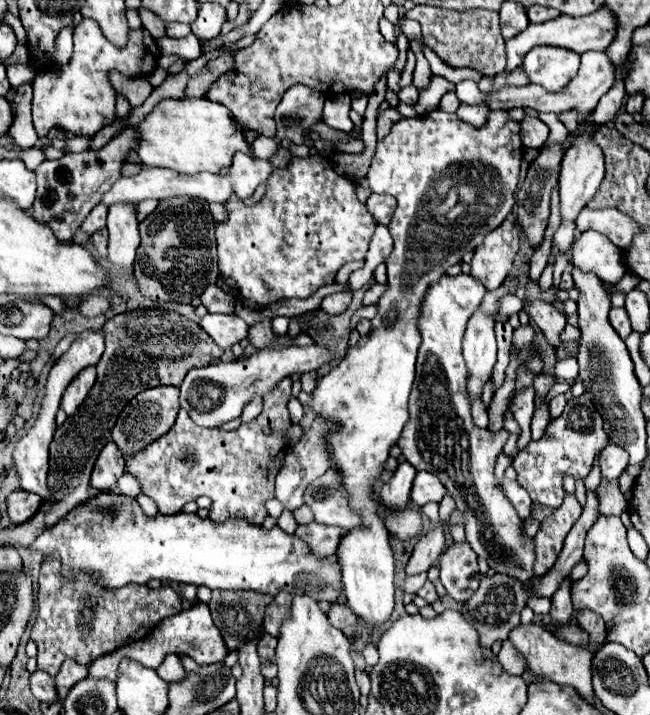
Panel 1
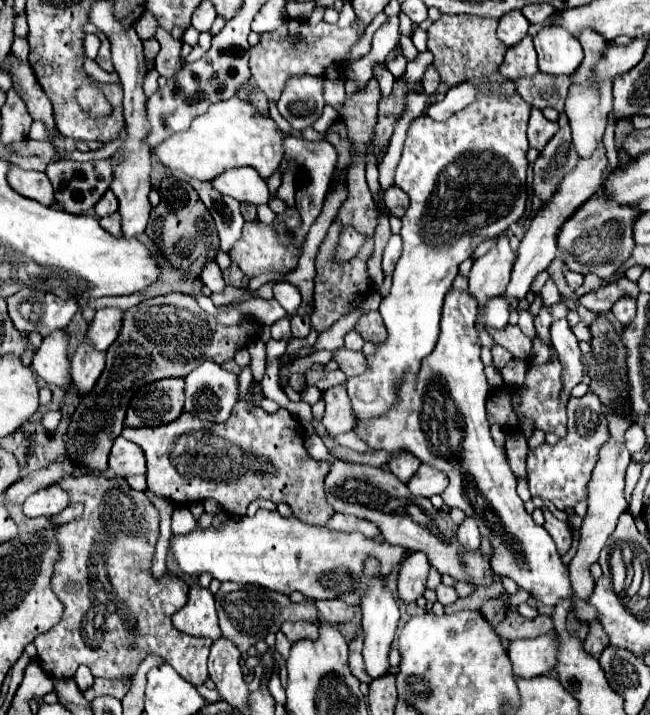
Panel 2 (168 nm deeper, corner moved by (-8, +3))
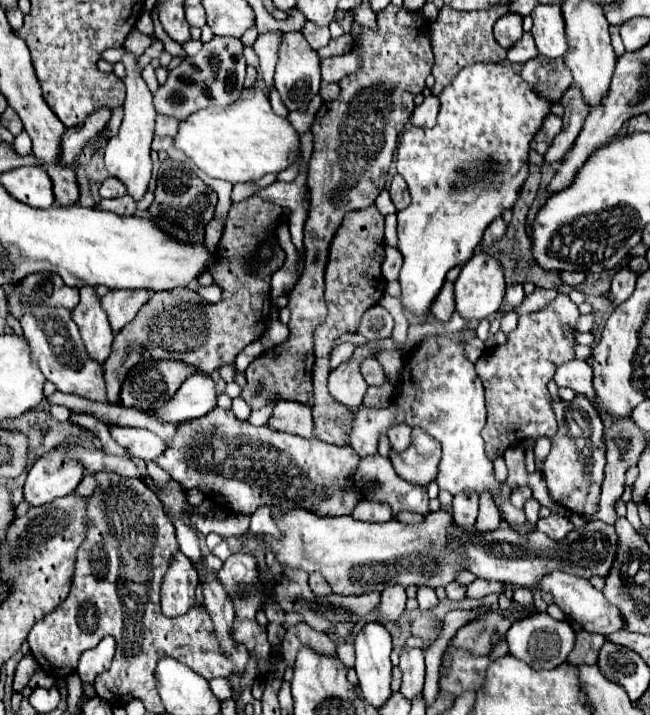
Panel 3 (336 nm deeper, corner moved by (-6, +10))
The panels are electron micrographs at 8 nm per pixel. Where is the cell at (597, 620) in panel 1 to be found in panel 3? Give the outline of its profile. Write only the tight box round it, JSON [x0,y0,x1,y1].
[568,631,606,665]

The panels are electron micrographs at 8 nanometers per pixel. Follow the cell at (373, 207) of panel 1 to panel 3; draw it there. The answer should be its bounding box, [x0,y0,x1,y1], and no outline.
[390,175,410,211]

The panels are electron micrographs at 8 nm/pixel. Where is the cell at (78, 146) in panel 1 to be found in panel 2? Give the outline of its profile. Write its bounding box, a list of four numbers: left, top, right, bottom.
[143,68,160,97]

